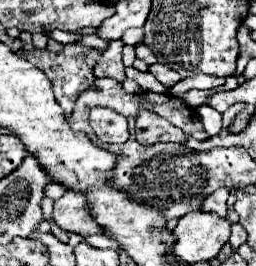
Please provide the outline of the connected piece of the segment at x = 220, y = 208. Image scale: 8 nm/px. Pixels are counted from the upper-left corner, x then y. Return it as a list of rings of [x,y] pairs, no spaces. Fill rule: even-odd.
[[[220,188],[216,192],[212,192],[204,204],[202,204],[202,210],[204,212],[214,212],[218,214],[220,218],[226,218],[226,198],[228,198],[228,190],[226,188]]]

